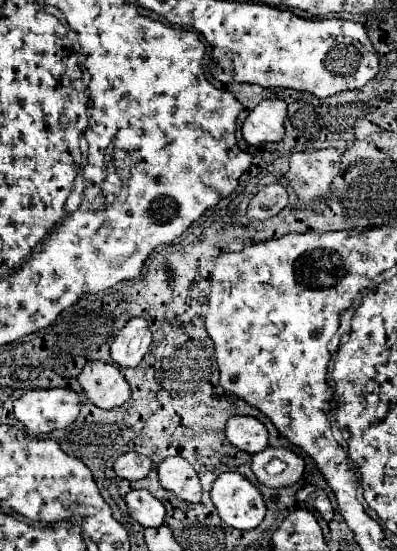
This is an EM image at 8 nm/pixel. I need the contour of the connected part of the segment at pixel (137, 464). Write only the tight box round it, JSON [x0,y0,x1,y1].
[114,453,152,481]

